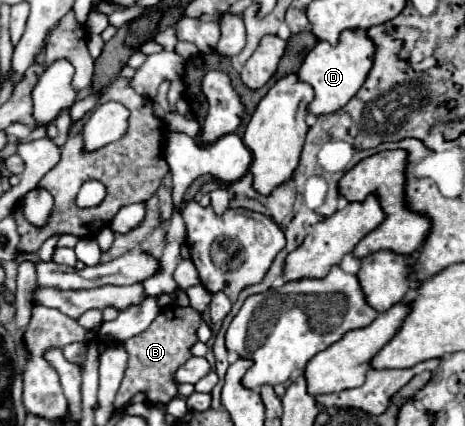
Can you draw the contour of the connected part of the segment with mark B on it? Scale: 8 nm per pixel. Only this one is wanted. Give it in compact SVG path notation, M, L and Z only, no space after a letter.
M178 304L168 306L162 310L156 320L150 324L150 328L130 340L124 342L128 350L128 368L124 372L122 386L116 394L114 406L120 408L126 400L130 400L138 392L146 392L146 400L150 404L154 402L170 402L178 394L178 384L176 384L176 370L192 356L190 348L198 342L196 330L202 322L202 316L194 308L182 308Z

